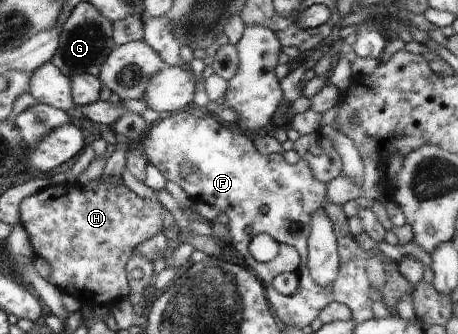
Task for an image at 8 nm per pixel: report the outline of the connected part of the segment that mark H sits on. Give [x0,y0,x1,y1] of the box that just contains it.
[20,176,165,309]

